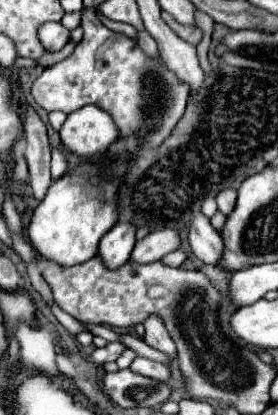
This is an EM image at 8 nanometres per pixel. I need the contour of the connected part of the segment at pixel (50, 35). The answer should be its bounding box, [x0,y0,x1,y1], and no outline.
[38,22,70,52]

